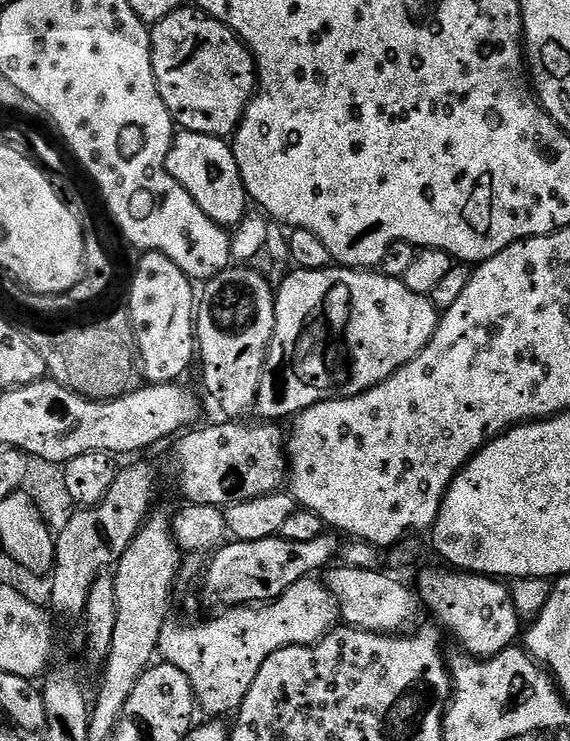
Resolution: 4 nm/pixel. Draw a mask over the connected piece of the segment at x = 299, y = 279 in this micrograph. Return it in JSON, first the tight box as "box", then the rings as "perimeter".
{"box":[254,266,441,422],"perimeter":[[[329,266],[322,270],[306,270],[305,268],[292,270],[292,273],[281,282],[280,288],[278,284],[275,293],[276,325],[274,326],[272,341],[268,347],[268,357],[264,363],[254,405],[255,415],[260,415],[257,417],[264,422],[284,422],[284,419],[287,421],[289,418],[295,417],[296,413],[305,412],[310,406],[314,406],[318,402],[344,400],[348,396],[357,396],[374,386],[378,386],[386,378],[390,378],[390,374],[394,374],[402,366],[406,366],[406,362],[415,358],[432,341],[436,327],[440,325],[441,313],[429,297],[414,294],[414,290],[410,290],[410,286],[406,286],[403,280],[390,278],[379,270],[361,270],[343,266]]]}

